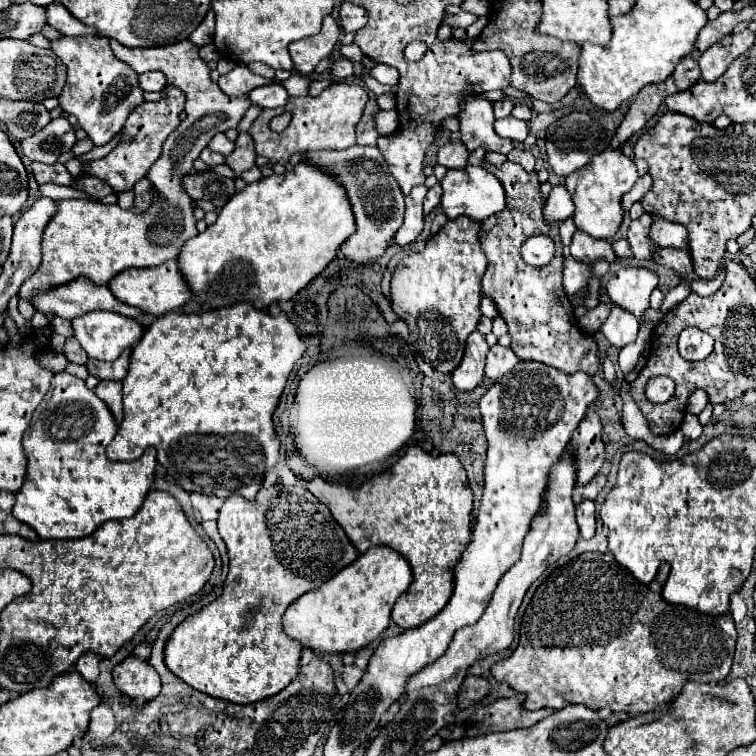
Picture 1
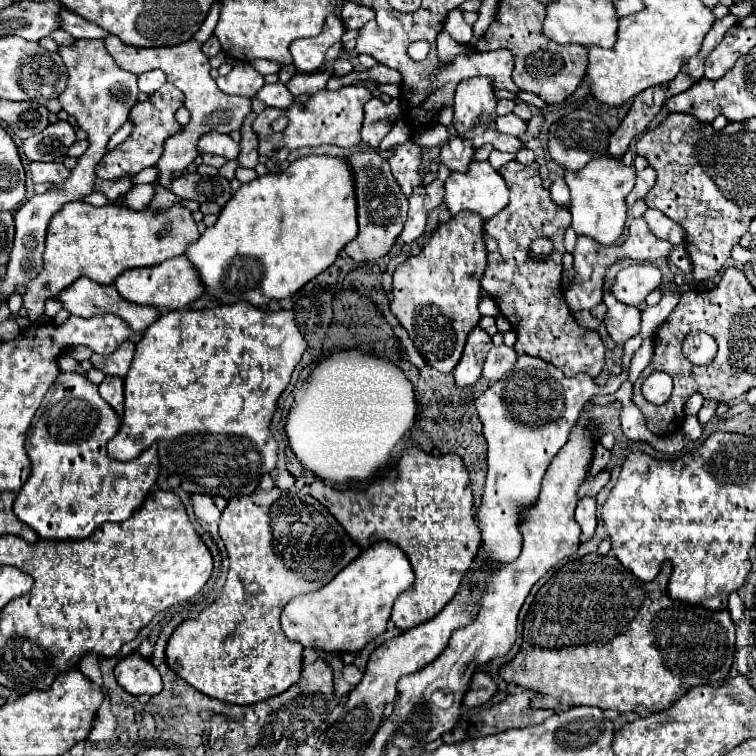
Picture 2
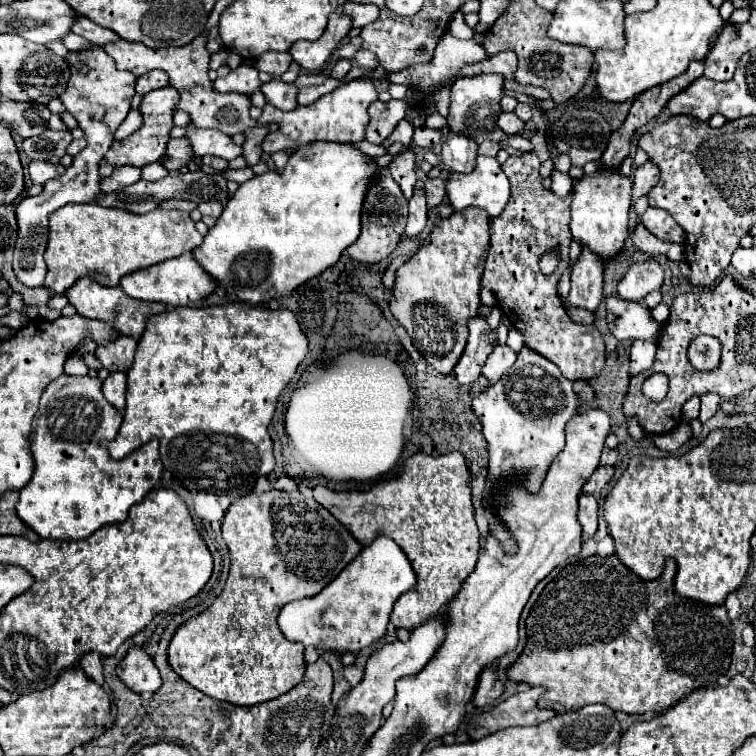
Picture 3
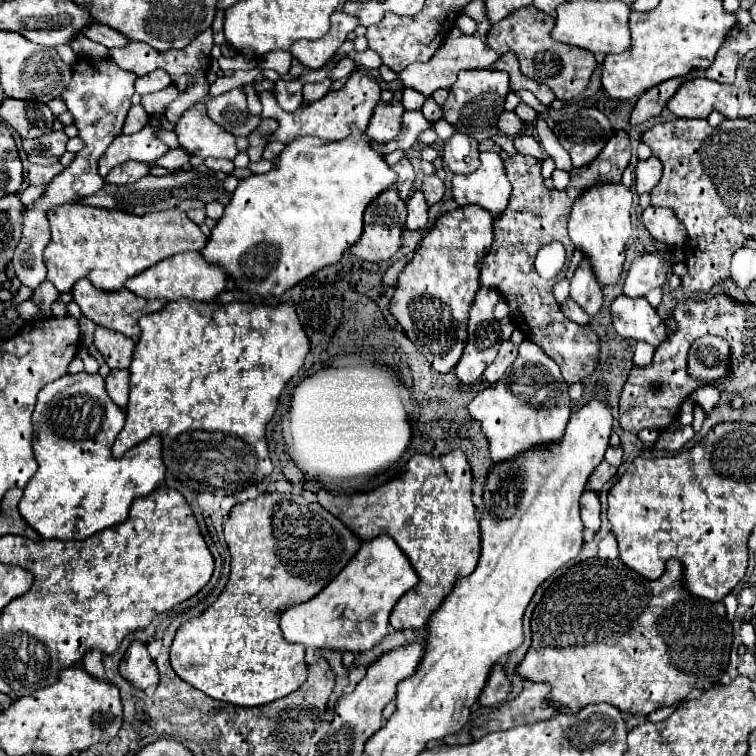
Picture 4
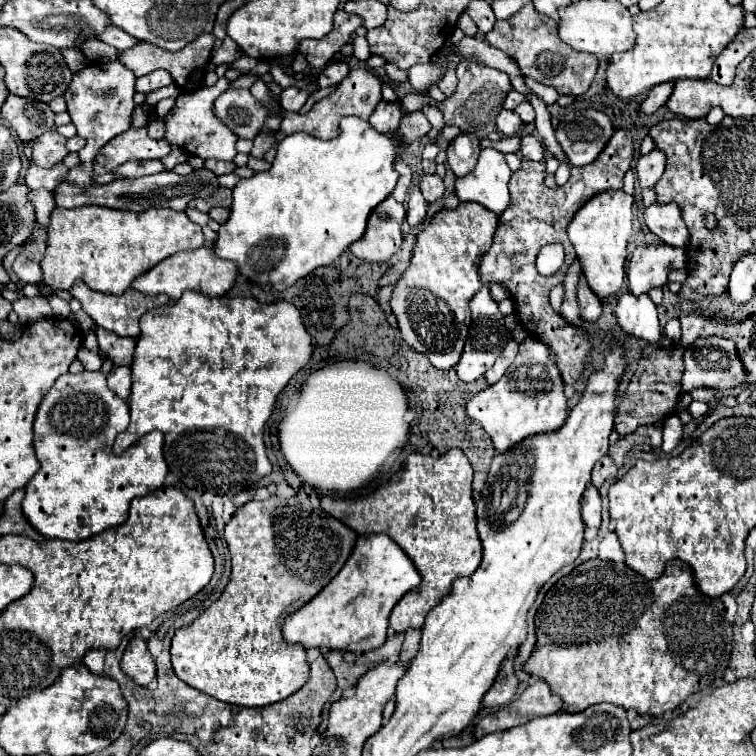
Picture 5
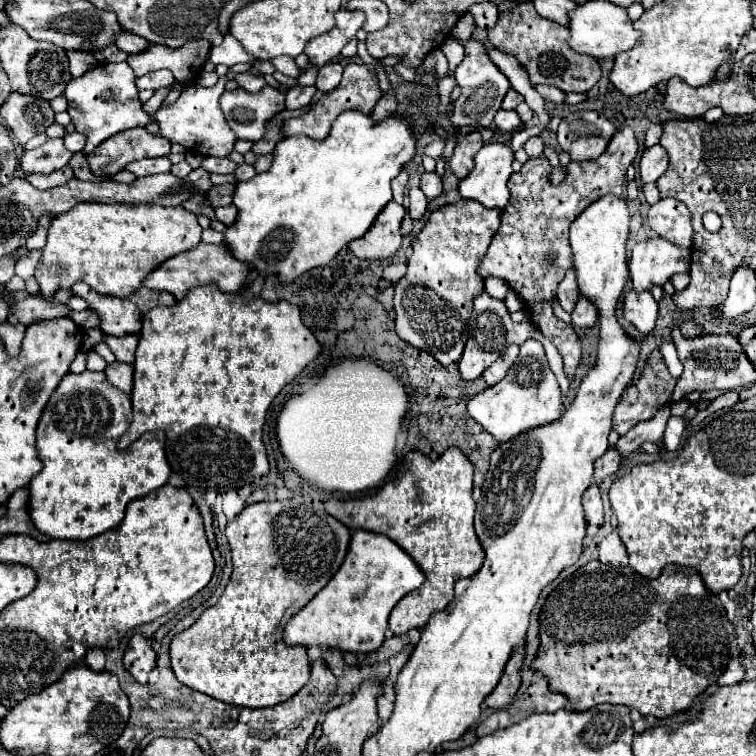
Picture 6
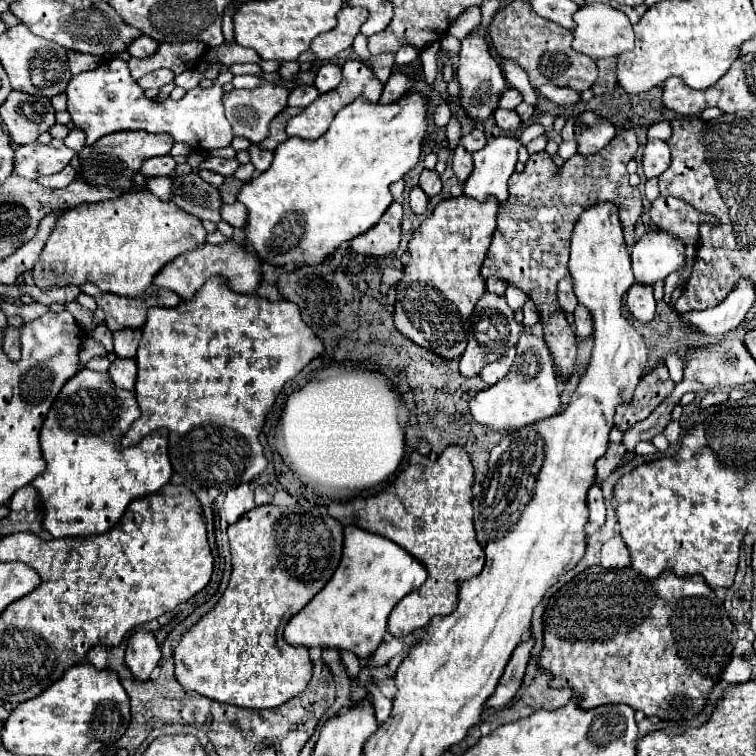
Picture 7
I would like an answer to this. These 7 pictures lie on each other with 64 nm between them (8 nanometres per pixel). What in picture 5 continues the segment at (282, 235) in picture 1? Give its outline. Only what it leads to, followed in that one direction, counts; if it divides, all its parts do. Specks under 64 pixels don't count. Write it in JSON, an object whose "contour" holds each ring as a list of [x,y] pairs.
{"contour":[[[356,116],[342,118],[340,136],[328,142],[304,132],[286,136],[278,144],[276,160],[268,172],[258,172],[234,186],[230,218],[220,226],[212,250],[224,260],[232,260],[238,268],[238,274],[260,288],[268,284],[278,292],[290,288],[312,270],[336,262],[350,244],[362,238],[368,214],[378,202],[392,194],[396,186],[396,154],[398,134],[380,134],[368,122]]]}

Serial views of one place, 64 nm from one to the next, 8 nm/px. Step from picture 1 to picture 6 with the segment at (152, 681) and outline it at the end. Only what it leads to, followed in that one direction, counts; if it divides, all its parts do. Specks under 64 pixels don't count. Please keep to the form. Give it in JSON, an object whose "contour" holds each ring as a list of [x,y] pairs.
{"contour":[[[134,634],[128,642],[128,648],[124,652],[124,668],[140,682],[148,684],[148,674],[156,666],[156,654],[150,646],[150,640]]]}

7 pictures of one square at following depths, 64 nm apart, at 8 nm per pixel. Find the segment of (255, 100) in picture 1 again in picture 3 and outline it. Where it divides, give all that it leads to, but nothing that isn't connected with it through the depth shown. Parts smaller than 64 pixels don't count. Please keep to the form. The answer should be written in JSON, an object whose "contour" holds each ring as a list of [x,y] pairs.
{"contour":[[[272,80],[268,84],[262,84],[262,94],[268,104],[274,104],[280,110],[294,110],[296,108],[298,90],[294,84],[286,84],[282,80]]]}

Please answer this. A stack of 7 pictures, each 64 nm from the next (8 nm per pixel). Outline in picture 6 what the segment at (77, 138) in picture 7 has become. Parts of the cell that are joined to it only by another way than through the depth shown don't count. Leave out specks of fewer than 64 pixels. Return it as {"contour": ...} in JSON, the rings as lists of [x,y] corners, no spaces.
{"contour":[[[72,132],[72,134],[66,134],[64,136],[64,144],[70,152],[82,152],[84,144],[86,144],[86,136],[80,134],[80,132]]]}

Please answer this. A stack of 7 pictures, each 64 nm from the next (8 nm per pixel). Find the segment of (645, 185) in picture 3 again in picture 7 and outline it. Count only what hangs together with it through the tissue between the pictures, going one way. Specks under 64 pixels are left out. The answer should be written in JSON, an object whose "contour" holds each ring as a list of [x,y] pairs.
{"contour":[[[650,140],[644,148],[644,156],[642,156],[642,170],[644,176],[650,178],[658,178],[666,168],[670,166],[670,150],[666,146],[666,142],[662,140]]]}

